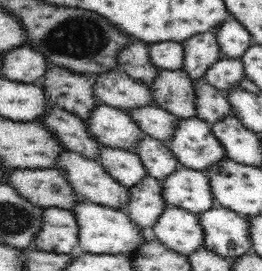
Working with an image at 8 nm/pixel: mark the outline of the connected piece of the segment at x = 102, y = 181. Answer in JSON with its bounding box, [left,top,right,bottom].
[57,149,129,211]

